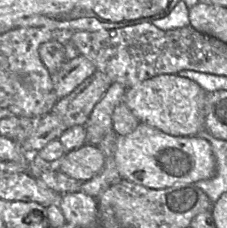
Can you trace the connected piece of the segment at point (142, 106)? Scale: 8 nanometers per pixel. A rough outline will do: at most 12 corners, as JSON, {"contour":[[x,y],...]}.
{"contour":[[176,74],[126,89],[141,122],[171,136],[205,130],[207,92]]}

